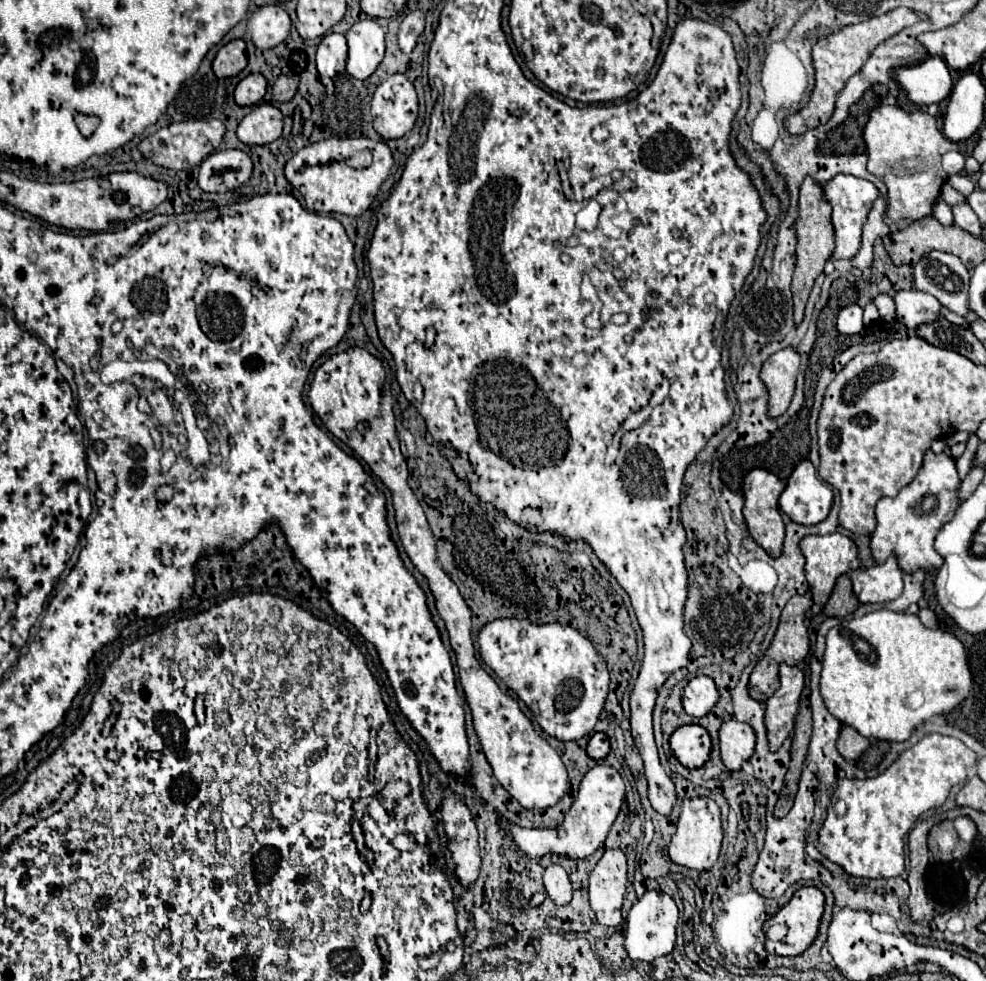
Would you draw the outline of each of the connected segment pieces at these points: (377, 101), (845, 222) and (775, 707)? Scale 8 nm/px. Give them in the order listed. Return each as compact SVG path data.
M395 73L387 77L373 95L373 127L383 139L399 139L413 129L417 109L413 83L403 73Z
M837 175L823 189L825 189L825 199L833 207L833 227L835 227L835 241L837 241L833 259L851 259L861 247L861 229L867 221L867 213L871 205L881 197L881 193L871 181L853 175Z
M785 663L779 669L779 677L781 677L781 687L767 701L767 711L765 711L765 725L767 725L771 751L777 751L781 743L793 733L795 715L799 711L799 697L805 685L803 673L797 667Z

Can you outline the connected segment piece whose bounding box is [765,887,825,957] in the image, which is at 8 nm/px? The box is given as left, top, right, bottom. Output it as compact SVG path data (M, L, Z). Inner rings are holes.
M801 887L793 899L769 921L787 925L783 941L765 941L765 949L773 955L801 955L817 937L821 917L825 911L825 897L817 887Z

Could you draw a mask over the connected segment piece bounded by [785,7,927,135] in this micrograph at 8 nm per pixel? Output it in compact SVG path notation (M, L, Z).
M899 7L899 9L893 9L889 13L861 21L857 25L849 25L849 27L845 27L845 29L841 29L841 31L825 37L825 39L819 39L813 47L813 65L815 65L817 83L815 83L813 95L811 95L811 101L805 109L787 117L787 121L785 121L787 131L793 135L801 135L809 129L815 129L815 127L827 123L827 119L831 119L831 111L835 109L835 99L837 99L839 91L843 91L843 83L847 83L847 79L851 75L857 75L861 71L863 63L867 63L867 59L871 57L871 51L877 45L881 45L883 41L887 41L889 37L897 35L901 29L911 27L923 19L927 19L923 13L911 11L907 7Z

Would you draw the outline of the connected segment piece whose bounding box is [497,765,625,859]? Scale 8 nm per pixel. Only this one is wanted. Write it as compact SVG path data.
M597 765L589 769L579 785L579 795L573 801L571 809L565 813L563 823L557 829L523 829L515 825L513 821L507 821L499 817L499 827L515 841L519 851L529 859L541 859L543 855L559 855L569 859L587 859L593 855L599 847L603 847L607 833L621 811L621 805L625 801L625 783L617 769L607 765Z

